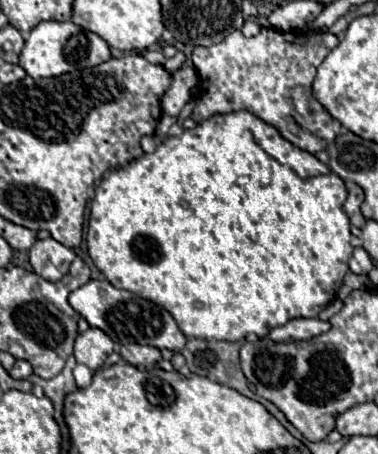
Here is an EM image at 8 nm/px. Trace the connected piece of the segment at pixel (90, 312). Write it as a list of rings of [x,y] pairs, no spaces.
[[[88,280],[84,286],[76,288],[70,296],[68,296],[70,306],[88,320],[90,326],[104,330],[104,334],[108,334],[112,338],[112,342],[116,344],[148,344],[148,346],[156,346],[160,350],[170,348],[180,352],[186,344],[186,336],[180,332],[178,324],[174,322],[174,318],[170,316],[170,312],[166,312],[164,308],[132,294],[120,288],[114,288],[108,280]]]

